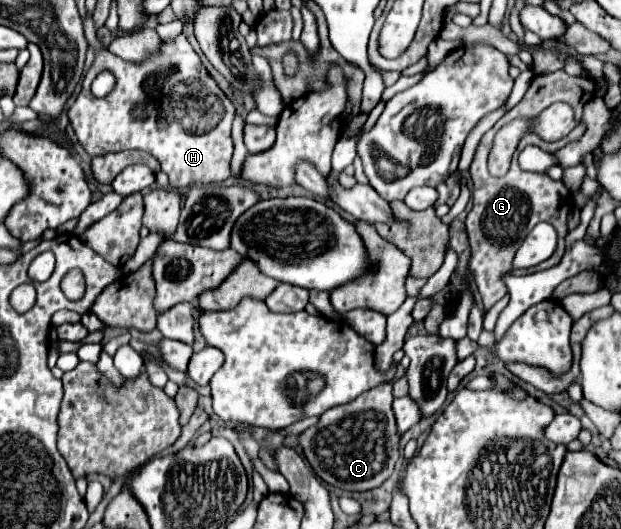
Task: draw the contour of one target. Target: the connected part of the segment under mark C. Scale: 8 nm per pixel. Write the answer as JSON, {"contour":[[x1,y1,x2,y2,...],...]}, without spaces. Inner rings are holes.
{"contour":[[382,384,348,404,326,410,316,426,300,436,300,446,314,472,340,490,364,492,382,486,400,458,400,432,392,412,392,388]]}

